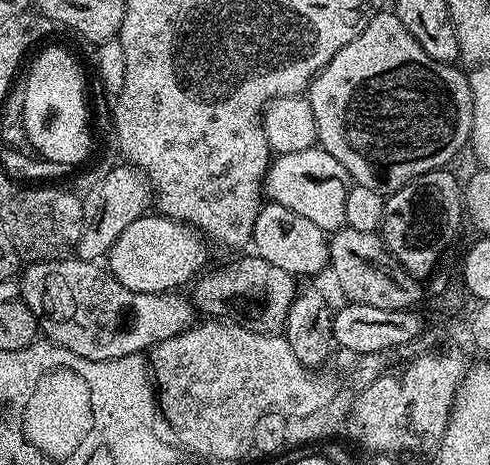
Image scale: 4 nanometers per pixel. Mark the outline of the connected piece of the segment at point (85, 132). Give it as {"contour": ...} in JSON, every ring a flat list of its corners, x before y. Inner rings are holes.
{"contour":[[46,47,32,59,29,60,26,88,20,91,20,98,24,101,27,144,48,161,56,161,63,169,70,169,90,155,90,111,86,108,86,83,82,80,82,71,77,61,62,47]]}

